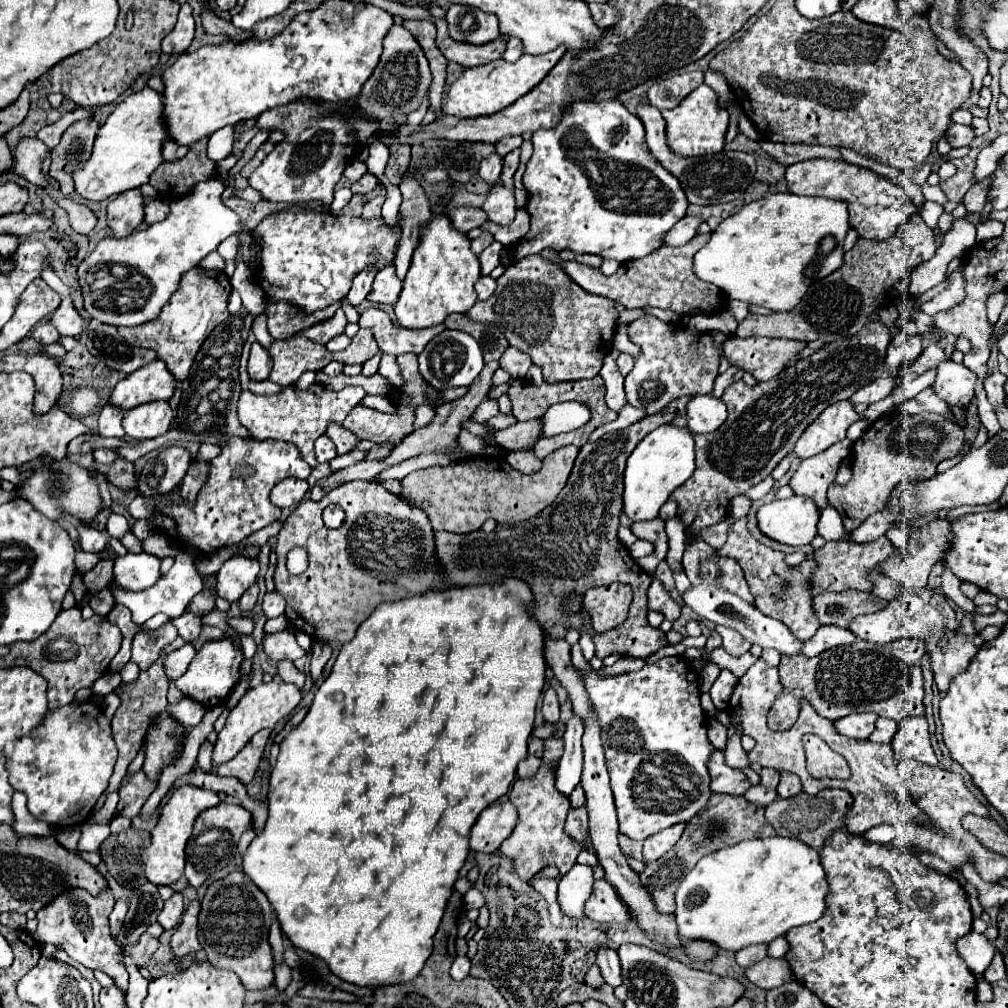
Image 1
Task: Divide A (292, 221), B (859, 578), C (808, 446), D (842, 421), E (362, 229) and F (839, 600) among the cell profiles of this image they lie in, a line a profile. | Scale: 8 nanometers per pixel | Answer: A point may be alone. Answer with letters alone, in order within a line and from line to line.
A E
B
C D
F

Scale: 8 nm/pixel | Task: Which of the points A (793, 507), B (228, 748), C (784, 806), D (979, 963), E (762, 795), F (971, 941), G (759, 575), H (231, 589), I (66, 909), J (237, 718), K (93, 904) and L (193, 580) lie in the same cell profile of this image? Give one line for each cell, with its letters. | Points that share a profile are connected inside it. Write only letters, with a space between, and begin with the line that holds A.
A
B J
C
D F
E
G
H
I K
L

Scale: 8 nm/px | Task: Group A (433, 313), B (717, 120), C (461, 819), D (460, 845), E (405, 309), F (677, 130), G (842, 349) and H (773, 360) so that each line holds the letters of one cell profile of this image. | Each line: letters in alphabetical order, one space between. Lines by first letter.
A E
B F
C D
G
H

